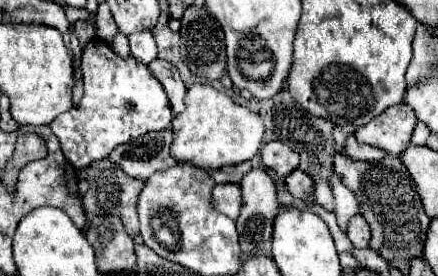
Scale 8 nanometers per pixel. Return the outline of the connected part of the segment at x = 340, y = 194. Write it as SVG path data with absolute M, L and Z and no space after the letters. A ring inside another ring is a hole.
M331 175L331 185L333 185L333 201L335 201L335 215L339 229L345 231L349 219L353 217L353 205L359 205L359 201L353 197L353 193L339 181L337 175Z

